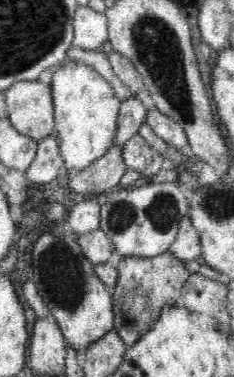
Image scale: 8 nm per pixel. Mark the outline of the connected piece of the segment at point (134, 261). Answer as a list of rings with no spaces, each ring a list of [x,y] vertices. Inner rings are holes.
[[[168,251],[156,257],[122,257],[118,263],[118,281],[112,289],[114,331],[126,346],[135,345],[159,321],[162,309],[182,302],[183,287],[189,278],[185,264]]]

